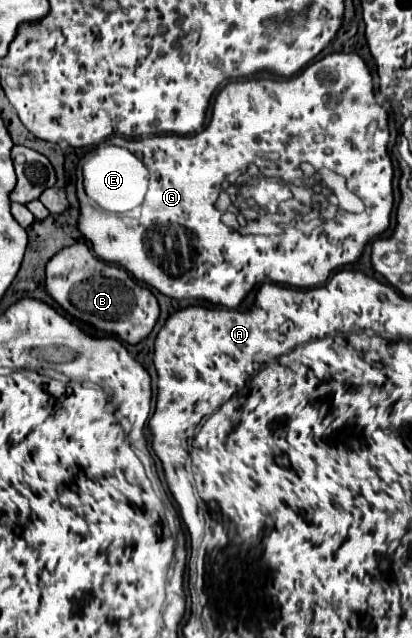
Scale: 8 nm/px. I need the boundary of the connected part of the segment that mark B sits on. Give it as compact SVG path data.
M85 243L65 247L49 259L45 267L45 291L73 319L79 319L97 331L115 335L129 345L143 341L153 331L159 317L155 295L139 285L125 269L93 257Z

